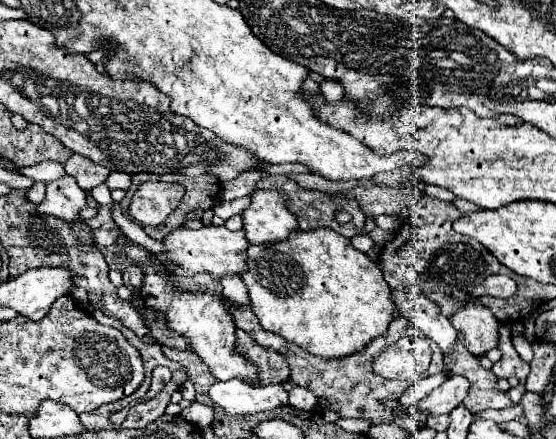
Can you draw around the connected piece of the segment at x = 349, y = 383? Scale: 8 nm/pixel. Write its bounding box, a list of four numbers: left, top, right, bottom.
[230,303,422,423]

